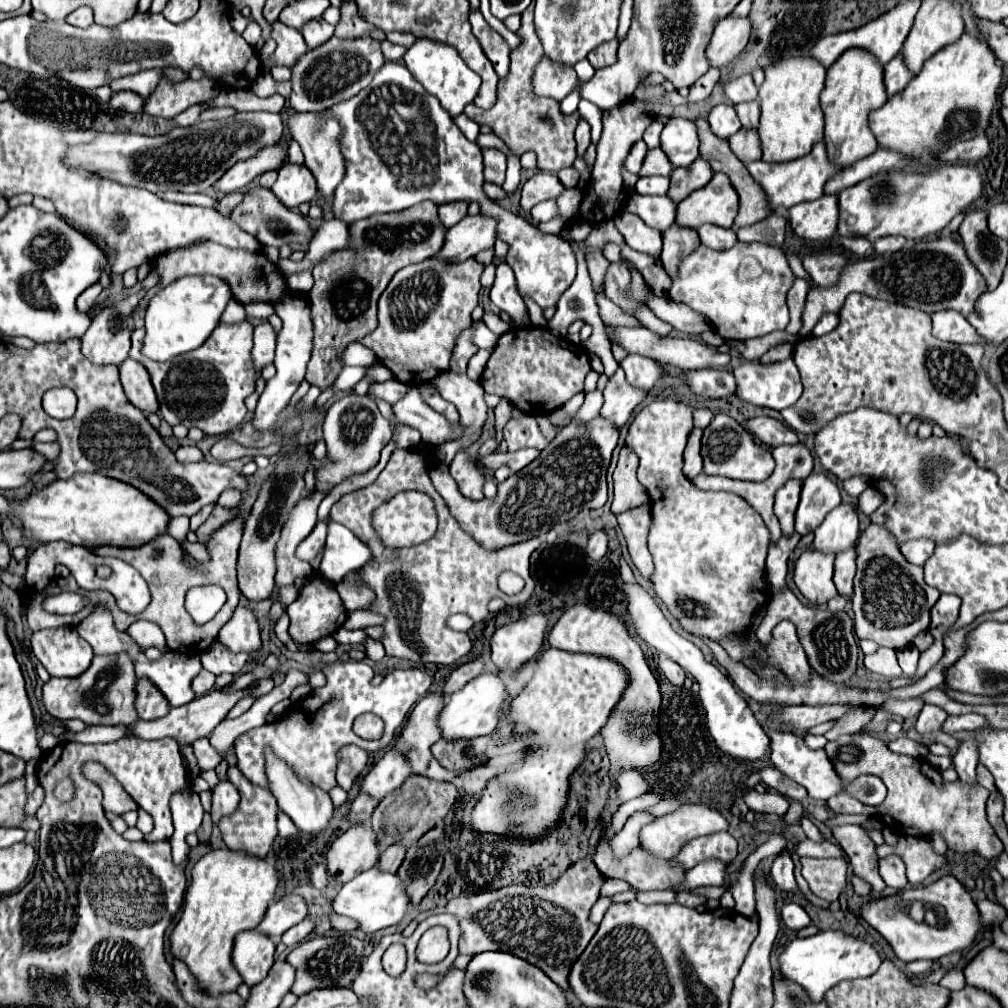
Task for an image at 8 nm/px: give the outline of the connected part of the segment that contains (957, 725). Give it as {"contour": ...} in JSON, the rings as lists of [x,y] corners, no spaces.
{"contour":[[[949,715],[949,719],[943,723],[941,731],[947,735],[955,735],[959,731],[975,731],[979,727],[987,725],[987,719],[981,715]]]}

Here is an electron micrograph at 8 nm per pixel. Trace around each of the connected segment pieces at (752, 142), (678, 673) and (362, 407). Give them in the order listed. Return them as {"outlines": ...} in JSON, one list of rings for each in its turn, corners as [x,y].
{"outlines":[[[[739,131],[729,139],[731,151],[737,155],[739,161],[759,161],[761,159],[761,147],[759,147],[759,135],[757,131]]],[[[659,659],[659,669],[663,671],[663,675],[675,685],[675,687],[683,687],[683,681],[685,681],[685,671],[671,659]]],[[[345,395],[337,399],[327,409],[327,417],[323,423],[323,437],[327,443],[327,461],[325,461],[325,467],[319,469],[315,475],[317,489],[323,493],[329,493],[343,479],[369,471],[379,461],[379,453],[389,443],[391,435],[393,435],[393,427],[379,413],[373,399],[369,399],[367,395],[363,397]]]]}

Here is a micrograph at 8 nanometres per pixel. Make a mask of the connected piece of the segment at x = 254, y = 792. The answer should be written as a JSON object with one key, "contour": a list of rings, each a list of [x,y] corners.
{"contour":[[[229,765],[227,777],[237,787],[237,791],[241,795],[241,803],[239,803],[239,809],[231,817],[221,819],[221,823],[219,823],[219,829],[223,833],[223,841],[231,851],[245,851],[253,857],[265,859],[271,845],[273,845],[273,839],[277,837],[277,811],[279,811],[279,807],[275,803],[275,797],[271,795],[269,789],[247,781],[237,765]]]}

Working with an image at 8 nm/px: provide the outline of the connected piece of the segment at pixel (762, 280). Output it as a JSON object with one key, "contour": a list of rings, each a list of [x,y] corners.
{"contour":[[[737,243],[727,251],[711,251],[699,245],[699,249],[681,261],[679,277],[673,279],[669,297],[705,313],[721,337],[753,339],[787,327],[789,309],[785,295],[793,281],[795,275],[779,247]]]}

